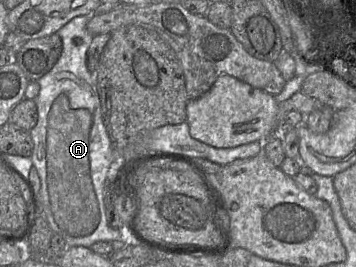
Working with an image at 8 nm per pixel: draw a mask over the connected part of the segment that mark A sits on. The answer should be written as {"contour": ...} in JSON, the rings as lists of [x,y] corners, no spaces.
{"contour":[[[78,16],[70,20],[57,34],[62,40],[62,52],[52,69],[37,80],[40,90],[34,102],[37,107],[37,122],[29,131],[32,141],[30,158],[40,179],[40,201],[49,228],[60,235],[68,247],[82,246],[90,248],[98,241],[111,242],[121,240],[129,244],[128,232],[111,227],[108,224],[104,196],[107,185],[113,180],[117,168],[125,162],[104,126],[100,101],[95,88],[95,76],[87,69],[87,50],[92,35],[87,29],[90,16]]]}

